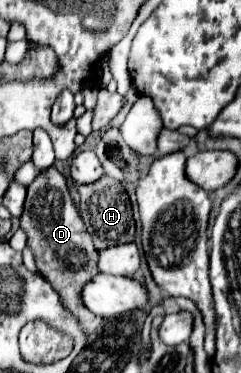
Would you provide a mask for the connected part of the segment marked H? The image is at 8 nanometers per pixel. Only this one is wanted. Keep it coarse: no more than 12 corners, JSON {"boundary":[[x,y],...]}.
{"boundary":[[122,183],[80,185],[80,215],[102,251],[132,243],[136,223]]}

